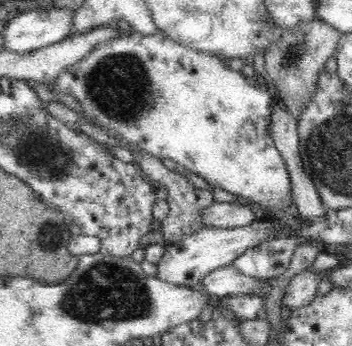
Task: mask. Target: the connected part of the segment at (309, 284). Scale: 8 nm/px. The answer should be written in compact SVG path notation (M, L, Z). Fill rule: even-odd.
M307 269L297 274L286 287L286 292L282 296L281 306L290 308L291 311L296 308L305 307L310 304L317 296L318 282L320 281L315 274L315 269Z

